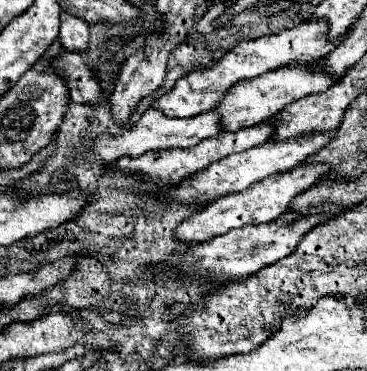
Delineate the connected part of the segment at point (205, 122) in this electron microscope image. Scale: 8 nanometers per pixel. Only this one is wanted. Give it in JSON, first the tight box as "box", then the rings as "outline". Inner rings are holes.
{"box":[96,107,222,161],"outline":[[[150,107],[138,121],[138,125],[124,129],[122,135],[104,135],[104,139],[96,139],[96,155],[104,161],[116,161],[122,155],[128,157],[138,157],[144,155],[146,151],[156,151],[156,149],[174,149],[174,147],[192,147],[196,143],[200,143],[202,139],[214,137],[216,133],[222,131],[222,123],[220,123],[220,115],[216,111],[206,111],[200,113],[196,117],[188,117],[188,119],[172,119],[166,117],[160,109]]]}

